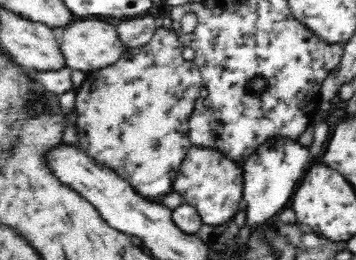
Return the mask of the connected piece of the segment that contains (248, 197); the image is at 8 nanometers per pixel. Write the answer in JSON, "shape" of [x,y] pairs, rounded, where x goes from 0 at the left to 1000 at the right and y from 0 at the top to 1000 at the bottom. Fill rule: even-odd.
{"shape":[[[784,535],[781,542],[750,542],[733,558],[680,638],[683,654],[683,762],[674,781],[688,819],[694,873],[713,888],[736,877],[789,808],[812,796],[834,708],[862,662],[862,631],[874,623],[868,577],[854,569],[840,542],[817,535]]]}

